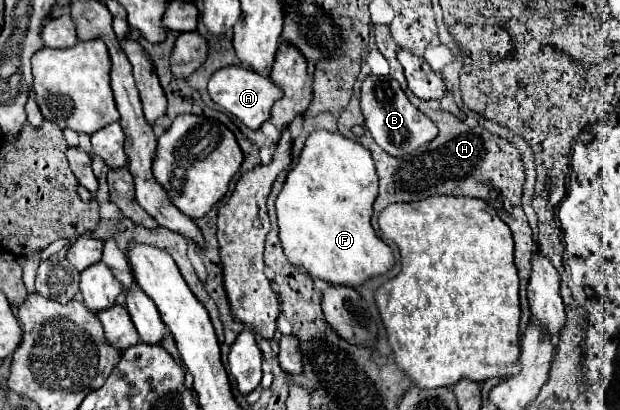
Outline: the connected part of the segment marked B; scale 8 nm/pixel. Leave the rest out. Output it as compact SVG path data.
M368 76L360 86L360 108L366 120L366 128L372 132L376 144L390 156L406 156L416 148L432 142L438 136L434 122L410 104L400 84L390 76Z

